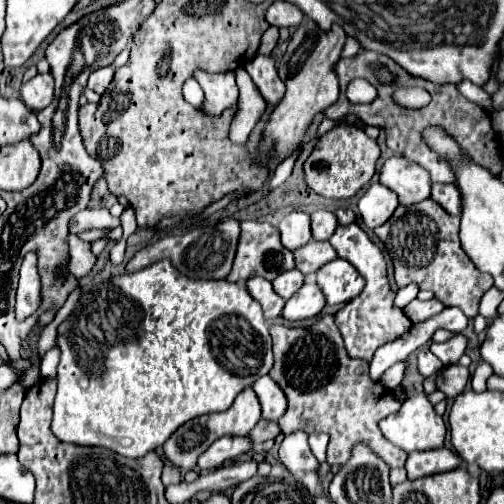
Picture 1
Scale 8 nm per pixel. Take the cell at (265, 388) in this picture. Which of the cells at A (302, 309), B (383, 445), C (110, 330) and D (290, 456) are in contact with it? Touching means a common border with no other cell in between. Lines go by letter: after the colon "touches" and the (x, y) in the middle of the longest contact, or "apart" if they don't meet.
A: apart
B: touches (283, 394)
C: touches (257, 378)
D: apart

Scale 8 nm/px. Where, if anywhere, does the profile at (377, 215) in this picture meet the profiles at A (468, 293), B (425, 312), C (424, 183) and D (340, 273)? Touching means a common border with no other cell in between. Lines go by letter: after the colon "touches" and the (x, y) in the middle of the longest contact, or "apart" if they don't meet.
A: touches (387, 219)
B: apart
C: touches (392, 191)
D: apart

